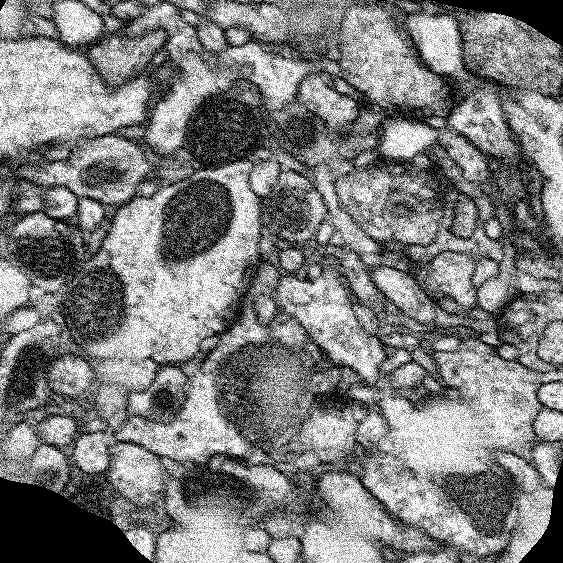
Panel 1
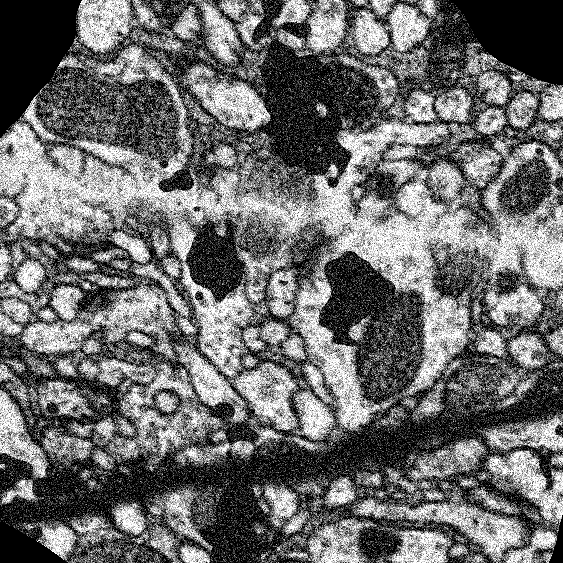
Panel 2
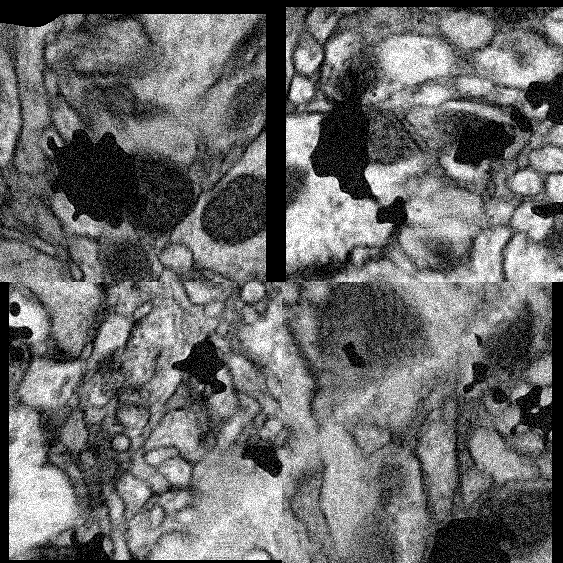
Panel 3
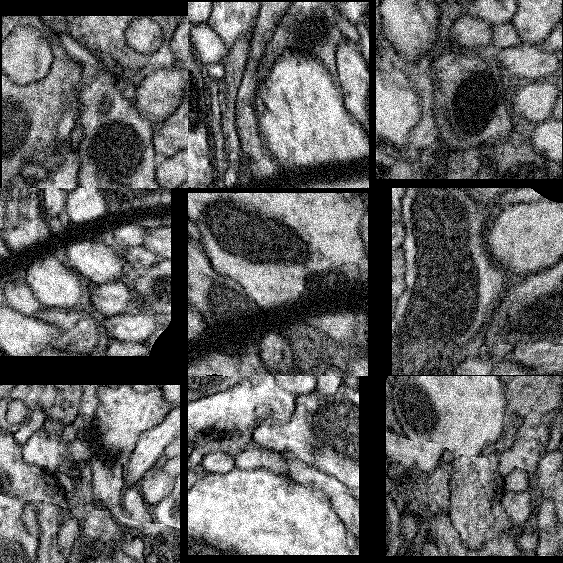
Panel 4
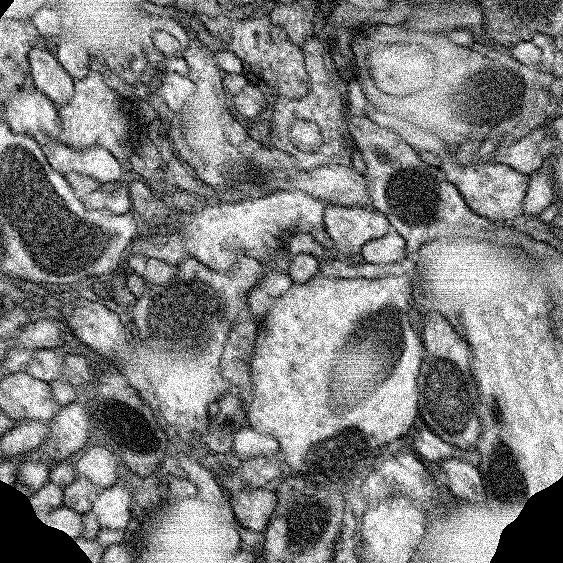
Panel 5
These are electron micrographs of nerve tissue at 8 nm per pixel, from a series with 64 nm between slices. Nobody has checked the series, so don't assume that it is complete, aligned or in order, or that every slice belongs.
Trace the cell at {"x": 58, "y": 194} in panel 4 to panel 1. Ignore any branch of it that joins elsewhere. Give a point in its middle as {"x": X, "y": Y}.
{"x": 252, "y": 392}

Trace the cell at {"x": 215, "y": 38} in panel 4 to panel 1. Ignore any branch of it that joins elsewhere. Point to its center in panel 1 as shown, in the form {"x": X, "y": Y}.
{"x": 237, "y": 37}

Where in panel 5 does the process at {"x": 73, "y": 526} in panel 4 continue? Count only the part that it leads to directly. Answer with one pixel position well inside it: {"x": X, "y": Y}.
{"x": 182, "y": 201}

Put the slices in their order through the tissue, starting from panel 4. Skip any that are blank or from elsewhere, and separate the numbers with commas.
4, 5, 2, 3, 1

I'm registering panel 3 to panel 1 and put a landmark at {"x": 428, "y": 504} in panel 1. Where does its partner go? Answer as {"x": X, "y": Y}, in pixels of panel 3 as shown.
{"x": 400, "y": 530}

